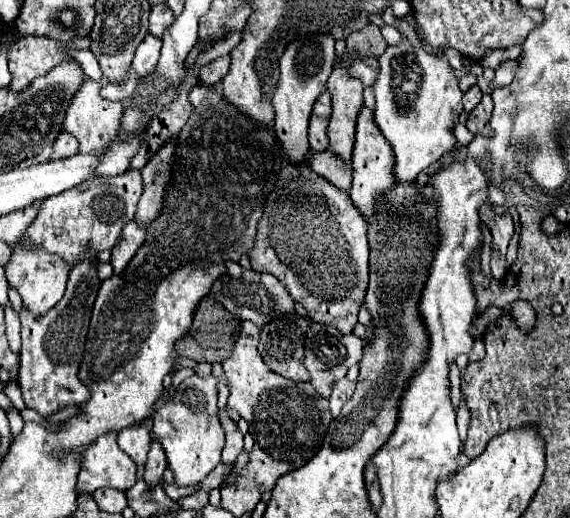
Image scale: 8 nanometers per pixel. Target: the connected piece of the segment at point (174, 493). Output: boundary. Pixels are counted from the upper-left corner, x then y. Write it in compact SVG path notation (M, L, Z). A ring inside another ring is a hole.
M161 480L161 486L163 486L163 490L167 492L167 496L171 498L171 500L179 500L179 498L183 498L183 496L191 496L191 494L195 494L195 492L199 492L201 490L201 484L197 484L197 486L189 486L189 488L177 488L175 484L167 484L165 480Z

